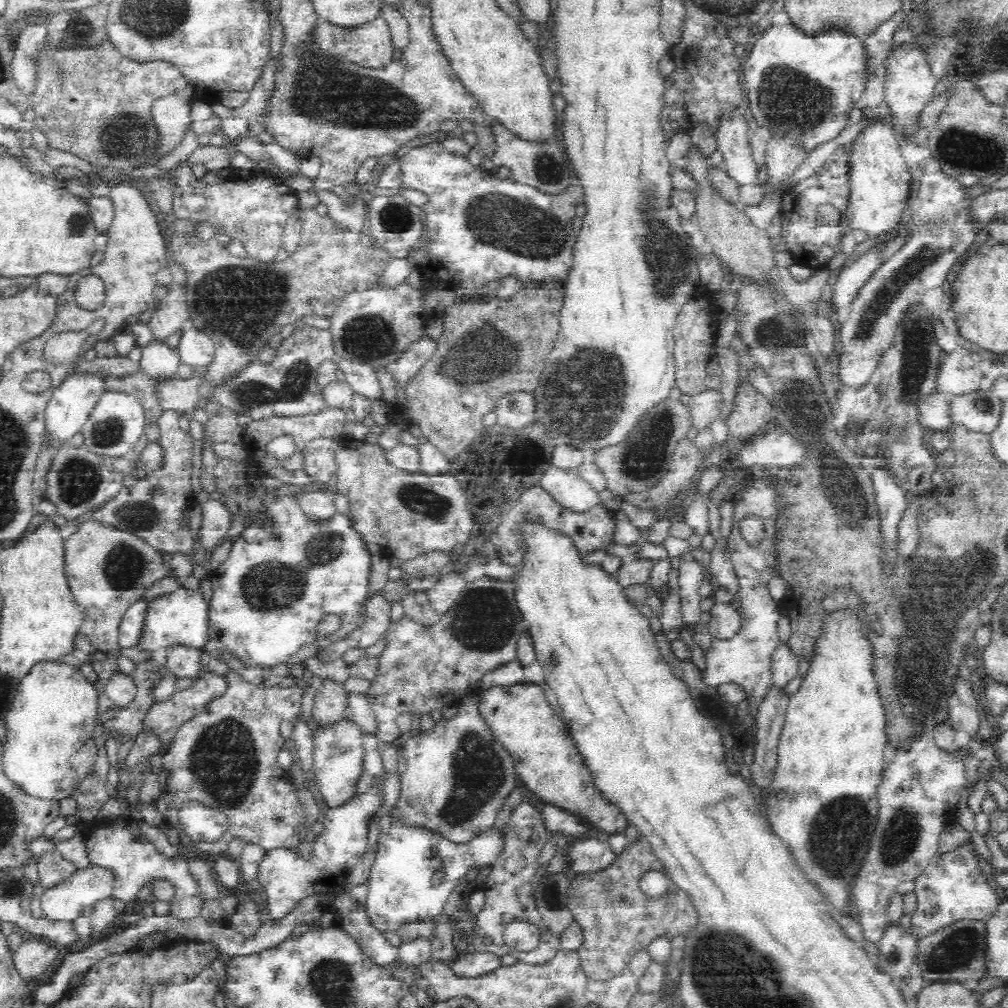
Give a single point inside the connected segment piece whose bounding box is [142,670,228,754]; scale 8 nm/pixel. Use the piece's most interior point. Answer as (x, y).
(166, 717)

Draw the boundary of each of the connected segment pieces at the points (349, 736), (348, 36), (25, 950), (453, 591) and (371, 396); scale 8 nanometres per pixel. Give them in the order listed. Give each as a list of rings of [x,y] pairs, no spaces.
[[[346,719],[332,728],[313,729],[312,787],[320,792],[330,809],[344,806],[356,794],[356,784],[364,770],[363,736],[363,730]]]
[[[378,16],[376,20],[356,28],[356,30],[344,30],[327,22],[319,21],[316,30],[314,30],[314,43],[324,55],[371,69],[379,69],[390,64],[393,61],[392,54],[394,54],[395,49],[391,30],[382,16]]]
[[[25,937],[13,955],[14,966],[25,981],[44,976],[56,958],[56,944],[29,937]]]
[[[447,573],[441,575],[425,594],[432,609],[441,616],[457,604],[466,586],[467,582],[463,575]]]
[[[340,359],[338,368],[344,375],[352,392],[360,394],[372,402],[382,398],[382,387],[378,379],[377,370],[368,364],[359,364],[346,359]]]

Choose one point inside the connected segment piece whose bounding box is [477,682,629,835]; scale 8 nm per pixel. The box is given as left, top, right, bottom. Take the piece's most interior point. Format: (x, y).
(544, 756)

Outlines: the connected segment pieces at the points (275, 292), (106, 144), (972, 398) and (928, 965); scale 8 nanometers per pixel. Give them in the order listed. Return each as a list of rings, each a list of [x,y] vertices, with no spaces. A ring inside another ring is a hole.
[[[305,208],[301,215],[301,239],[299,246],[287,258],[280,262],[260,262],[251,258],[238,258],[216,239],[199,238],[192,233],[188,236],[173,237],[168,250],[171,262],[181,264],[186,274],[186,304],[189,319],[196,327],[206,331],[214,339],[216,350],[213,362],[204,370],[204,376],[197,373],[191,378],[166,379],[158,384],[158,397],[164,411],[174,411],[185,416],[195,416],[200,402],[200,384],[208,382],[210,388],[216,388],[222,382],[240,375],[258,358],[260,350],[268,346],[272,336],[278,334],[284,326],[295,324],[304,316],[331,317],[340,306],[343,298],[351,292],[367,289],[382,272],[391,259],[390,253],[376,246],[368,234],[357,234],[347,230],[346,223],[333,220],[330,215],[320,216],[315,208]]]
[[[106,38],[100,46],[69,49],[49,48],[44,45],[36,54],[38,83],[29,97],[31,109],[36,113],[35,127],[43,132],[52,149],[70,152],[96,167],[113,167],[131,170],[136,167],[157,166],[154,161],[158,135],[152,123],[151,108],[166,96],[190,94],[190,86],[180,71],[168,62],[136,62],[124,58]]]
[[[990,389],[951,395],[948,418],[953,425],[989,435],[999,421],[1001,405],[998,396]]]
[[[960,919],[950,926],[935,930],[932,934],[917,941],[918,965],[924,979],[931,982],[979,982],[986,985],[988,976],[988,941],[986,922]]]

